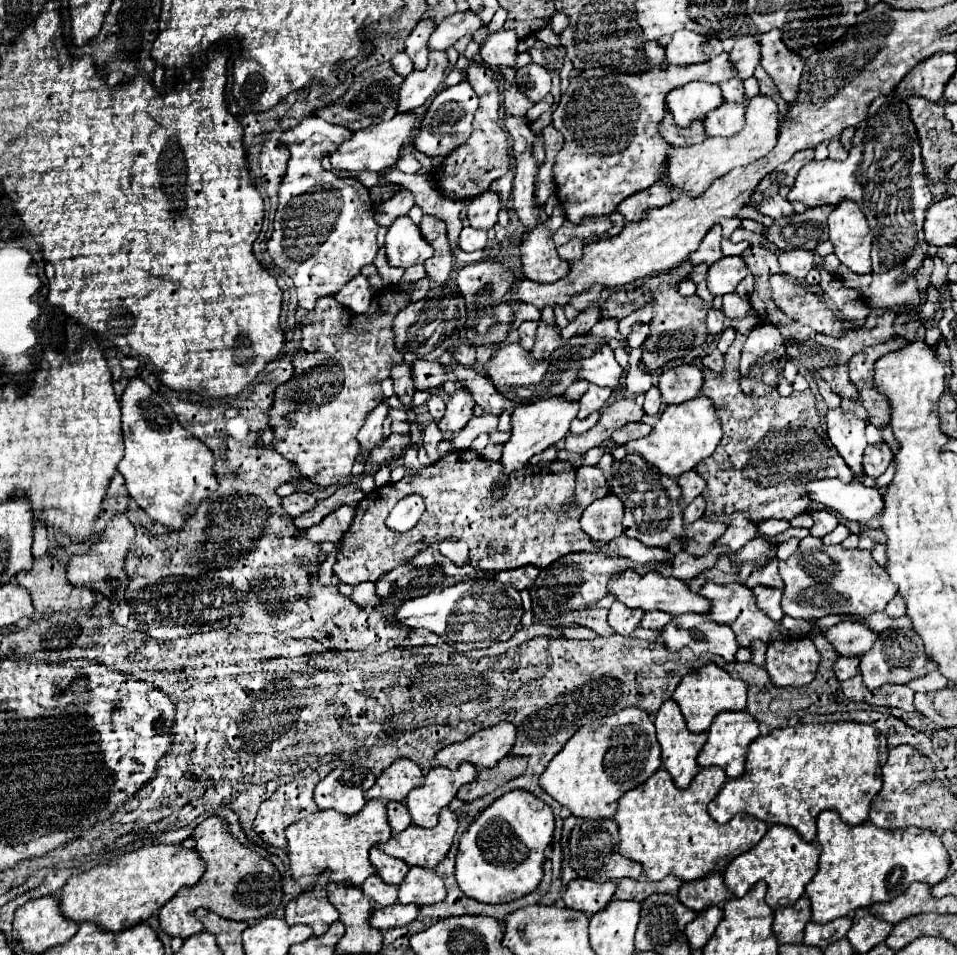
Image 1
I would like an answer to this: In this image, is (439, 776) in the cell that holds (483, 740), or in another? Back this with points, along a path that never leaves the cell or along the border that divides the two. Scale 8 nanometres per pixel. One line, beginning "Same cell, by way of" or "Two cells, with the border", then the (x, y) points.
Two cells, with the border (435, 766), (444, 766), (450, 768), (451, 770), (456, 770), (462, 763), (466, 762), (475, 765), (478, 769)

